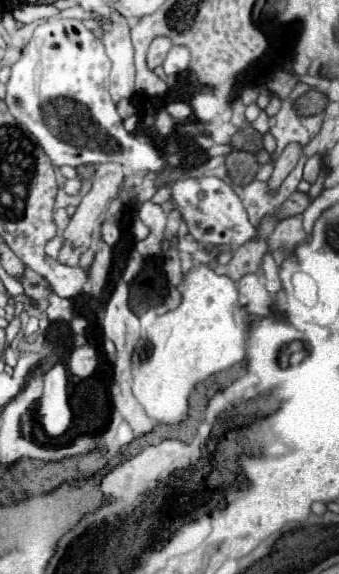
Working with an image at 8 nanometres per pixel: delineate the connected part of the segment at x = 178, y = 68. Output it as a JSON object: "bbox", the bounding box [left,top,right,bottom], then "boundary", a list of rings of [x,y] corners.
{"bbox":[164,46,190,74],"boundary":[[[172,46],[172,50],[166,56],[164,70],[166,74],[180,74],[188,68],[190,62],[190,50],[186,46]]]}

